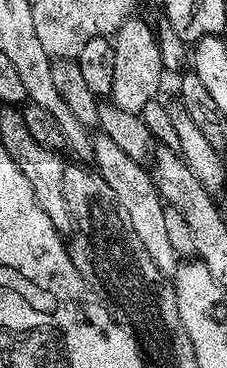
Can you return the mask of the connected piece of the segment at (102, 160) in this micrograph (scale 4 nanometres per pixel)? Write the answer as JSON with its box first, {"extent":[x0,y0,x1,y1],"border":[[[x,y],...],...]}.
{"extent":[93,131,180,279],"border":[[[102,131],[94,134],[95,139],[95,160],[93,168],[105,183],[117,195],[117,203],[125,207],[129,219],[133,222],[133,231],[137,231],[137,239],[141,239],[145,251],[149,251],[149,259],[157,263],[159,270],[163,272],[164,278],[171,279],[175,276],[175,268],[180,263],[180,255],[173,249],[164,228],[164,206],[165,202],[159,196],[159,188],[155,185],[155,178],[149,172],[148,166],[142,161],[134,161],[109,139]]]}

